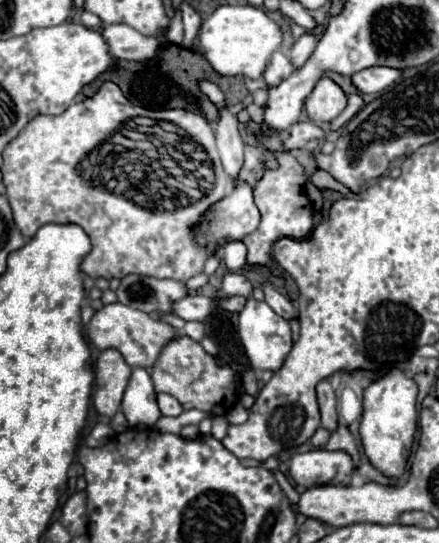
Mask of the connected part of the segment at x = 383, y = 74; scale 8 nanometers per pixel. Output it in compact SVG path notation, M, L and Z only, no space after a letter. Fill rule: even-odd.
M368 67L352 75L352 83L360 93L381 94L402 77L402 69L394 67Z

